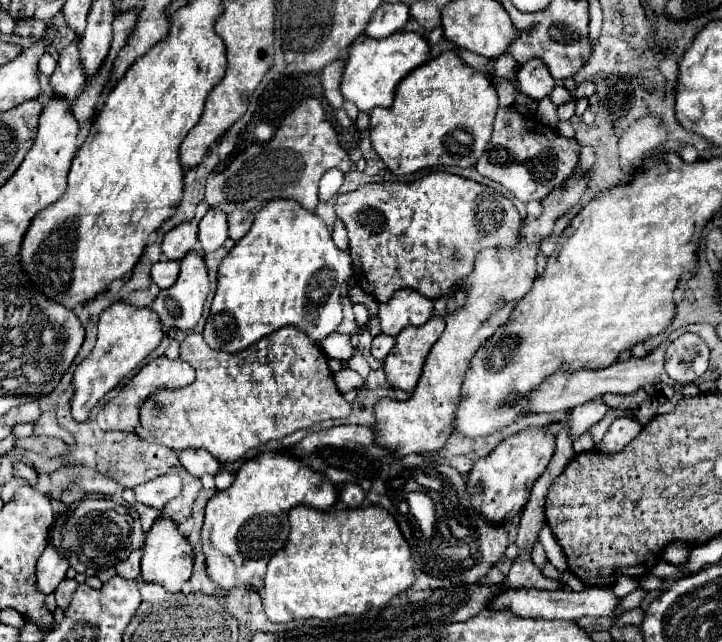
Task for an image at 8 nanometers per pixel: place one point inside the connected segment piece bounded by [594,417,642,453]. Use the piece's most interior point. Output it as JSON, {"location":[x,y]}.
{"location":[622,431]}

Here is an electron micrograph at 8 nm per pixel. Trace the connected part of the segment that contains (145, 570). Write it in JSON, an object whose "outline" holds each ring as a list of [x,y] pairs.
{"outline":[[[158,519],[152,529],[146,533],[146,543],[142,547],[142,563],[140,563],[140,579],[144,583],[156,583],[162,585],[166,591],[178,593],[182,591],[182,585],[190,579],[192,575],[192,565],[194,565],[194,553],[192,545],[188,543],[186,537],[182,537],[176,529],[176,525],[168,519]]]}

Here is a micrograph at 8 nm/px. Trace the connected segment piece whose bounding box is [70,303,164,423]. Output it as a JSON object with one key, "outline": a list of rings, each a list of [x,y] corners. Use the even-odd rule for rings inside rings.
{"outline":[[[114,303],[106,311],[102,311],[98,321],[98,341],[92,349],[92,353],[76,367],[74,371],[74,391],[72,391],[72,407],[70,413],[76,423],[86,423],[92,407],[102,399],[108,391],[112,391],[134,367],[142,363],[142,359],[158,347],[164,331],[158,321],[158,315],[148,309],[136,309],[126,303]]]}

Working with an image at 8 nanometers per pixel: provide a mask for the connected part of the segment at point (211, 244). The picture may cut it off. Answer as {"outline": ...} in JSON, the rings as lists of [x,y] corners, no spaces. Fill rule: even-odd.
{"outline":[[[210,209],[200,225],[198,225],[198,239],[206,253],[212,253],[222,247],[222,243],[228,239],[228,227],[226,227],[226,215],[222,211]]]}

